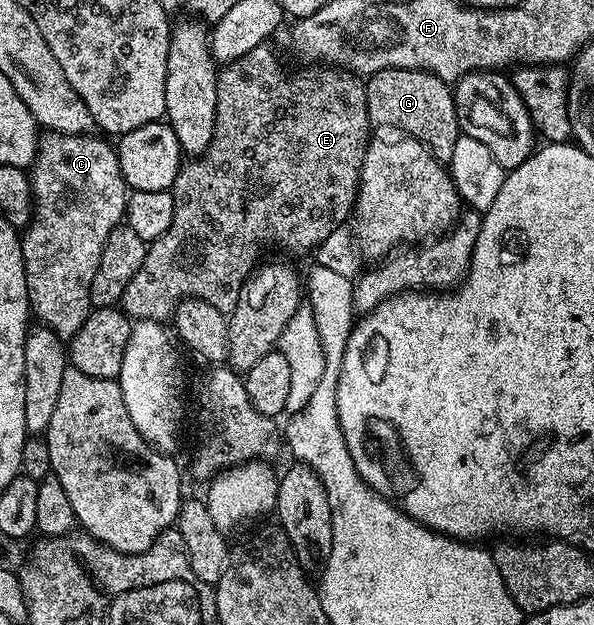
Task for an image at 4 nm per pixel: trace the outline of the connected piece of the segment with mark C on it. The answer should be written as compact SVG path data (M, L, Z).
M43 132L38 139L38 153L34 156L34 164L29 166L30 186L34 192L34 216L30 218L30 224L26 226L21 234L22 258L24 259L24 275L28 283L28 299L30 300L31 314L38 317L37 324L39 326L51 329L57 337L69 339L73 337L76 331L80 331L80 327L84 323L84 319L88 319L88 315L92 311L90 303L90 292L92 291L92 279L96 275L96 267L100 267L100 251L104 251L104 243L108 243L108 235L112 235L112 231L118 225L123 224L126 215L126 199L128 196L128 186L126 180L122 177L120 171L120 163L118 162L118 154L115 146L110 145L101 136L83 135L64 135L63 133Z

